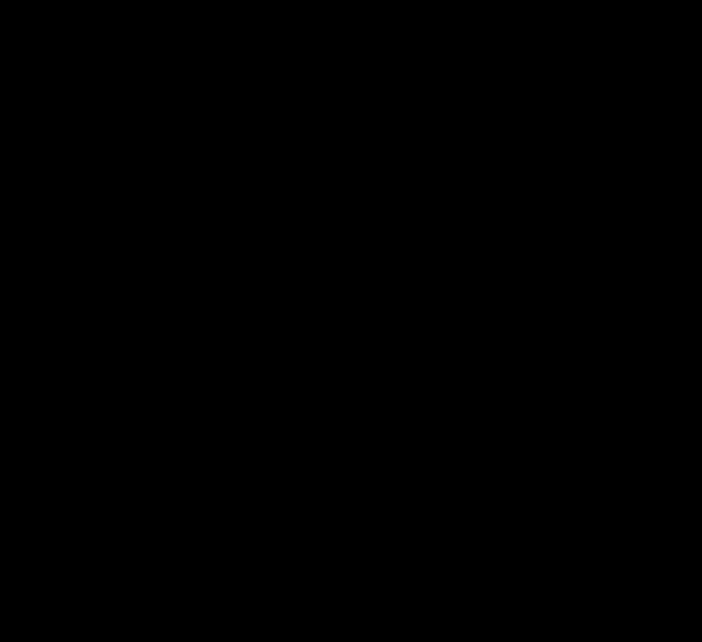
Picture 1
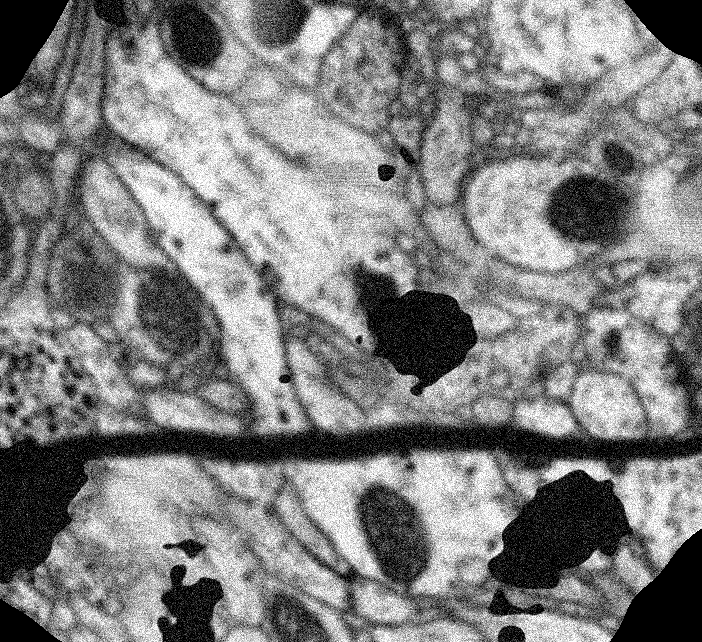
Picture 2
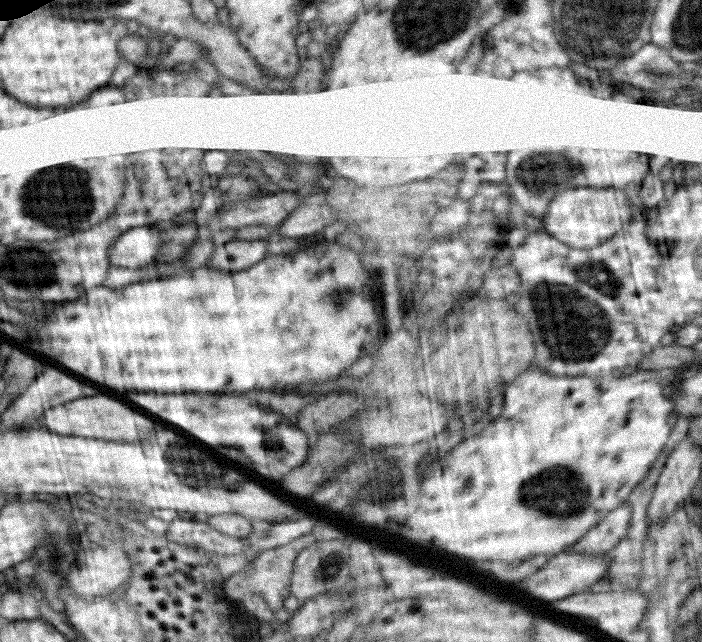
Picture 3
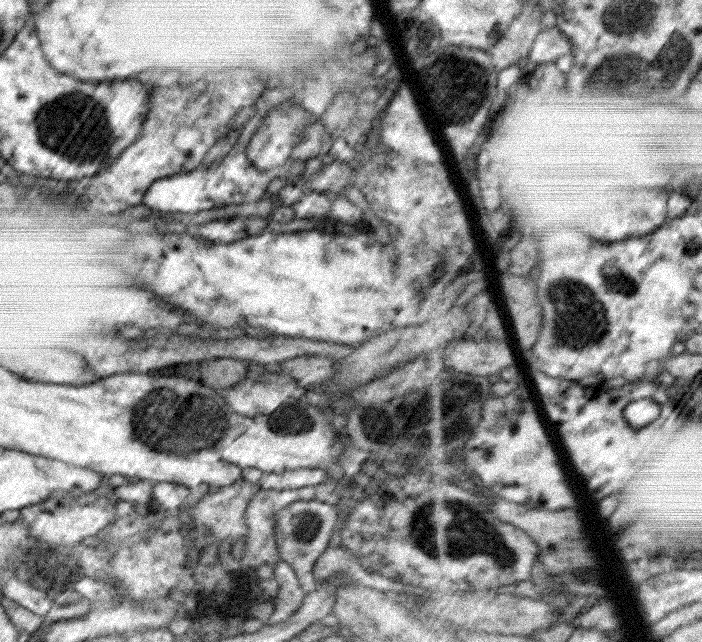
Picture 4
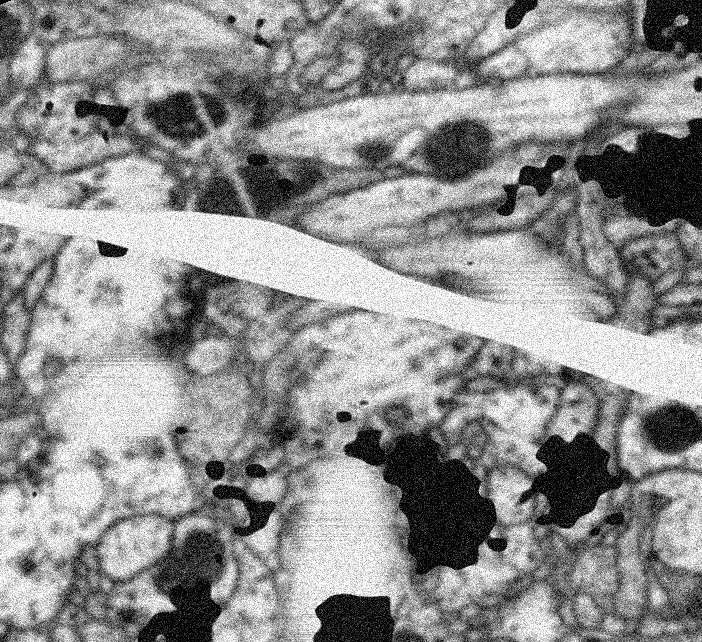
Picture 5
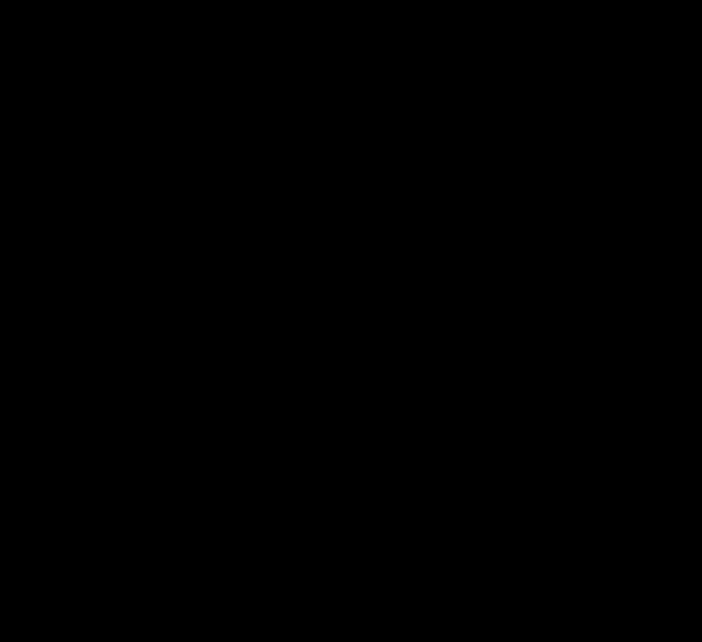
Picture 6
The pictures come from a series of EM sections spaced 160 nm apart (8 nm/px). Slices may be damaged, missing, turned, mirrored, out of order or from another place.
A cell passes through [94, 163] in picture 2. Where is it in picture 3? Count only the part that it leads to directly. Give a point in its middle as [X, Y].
[100, 418]

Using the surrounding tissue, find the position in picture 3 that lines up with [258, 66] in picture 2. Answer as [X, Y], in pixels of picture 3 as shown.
[91, 240]

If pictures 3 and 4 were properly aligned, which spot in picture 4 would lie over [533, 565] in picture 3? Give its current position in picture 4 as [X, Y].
[556, 514]

